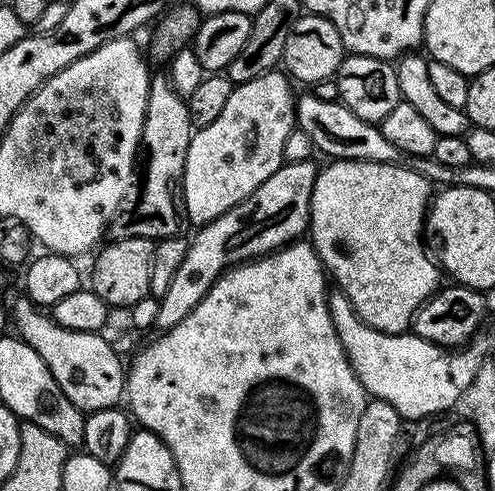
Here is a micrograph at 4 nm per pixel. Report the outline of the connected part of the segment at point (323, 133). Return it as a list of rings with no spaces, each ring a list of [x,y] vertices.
[[[312,91],[306,97],[298,96],[296,128],[307,131],[314,150],[318,154],[326,153],[326,158],[342,161],[374,161],[375,163],[397,163],[403,154],[395,143],[389,142],[383,135],[380,124],[359,119],[355,111],[351,111],[340,100],[328,101],[319,99]]]

